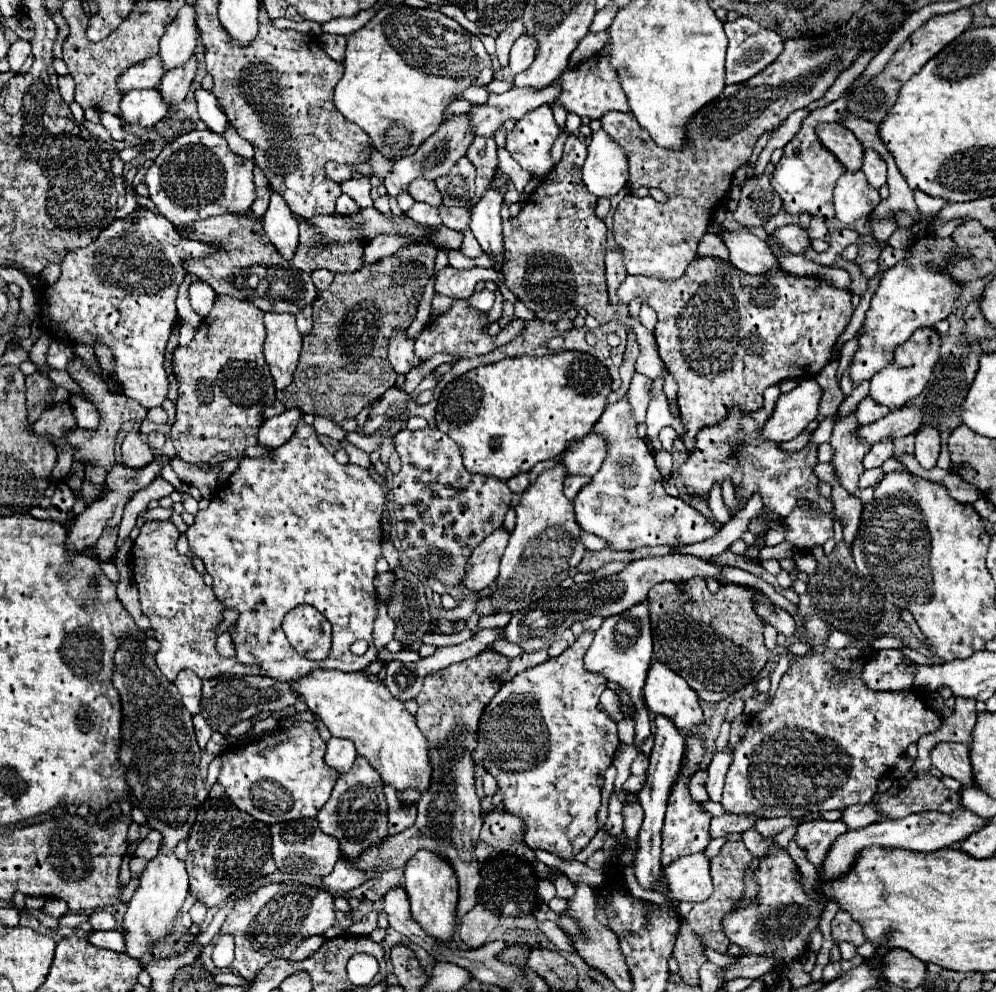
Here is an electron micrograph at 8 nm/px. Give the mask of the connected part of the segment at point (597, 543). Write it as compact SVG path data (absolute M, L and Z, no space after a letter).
M580 532L580 538L582 538L582 544L588 548L588 550L602 550L606 548L606 542L594 534L588 534L588 532Z

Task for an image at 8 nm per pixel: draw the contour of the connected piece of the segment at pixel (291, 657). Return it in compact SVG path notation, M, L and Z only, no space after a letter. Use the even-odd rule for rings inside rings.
M300 422L296 434L284 446L276 448L272 456L246 456L240 462L230 480L214 492L210 506L206 510L198 510L194 524L186 530L192 552L202 558L206 572L214 578L212 588L216 598L226 610L238 612L238 618L232 624L232 640L236 660L240 664L254 664L262 668L268 678L294 682L316 670L360 672L376 660L378 650L372 646L372 626L378 616L374 564L382 554L380 518L384 502L384 488L370 476L370 472L350 462L338 464L336 458L320 444L316 430L306 422ZM300 604L314 606L332 624L332 654L324 662L304 660L282 630L284 616ZM356 640L366 640L370 644L366 654L356 656L350 652L350 646ZM242 646L246 648L244 654L250 654L244 662Z

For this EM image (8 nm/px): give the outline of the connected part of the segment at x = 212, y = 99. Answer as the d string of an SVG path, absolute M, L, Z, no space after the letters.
M202 86L194 92L196 96L196 104L198 104L198 114L202 118L202 122L208 126L208 130L216 132L216 134L224 134L226 126L228 126L228 118L220 106L220 102L216 100L216 96L210 90L204 90Z

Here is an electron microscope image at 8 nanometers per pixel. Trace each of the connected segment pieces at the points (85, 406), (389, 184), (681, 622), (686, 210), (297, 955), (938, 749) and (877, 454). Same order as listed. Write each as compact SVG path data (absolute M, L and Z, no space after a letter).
M72 394L70 400L68 400L70 408L72 408L72 414L78 422L78 428L86 428L86 430L92 430L98 426L98 412L96 408L84 400L80 394Z
M466 114L446 120L438 128L438 132L434 132L432 138L428 138L428 142L424 142L424 146L420 146L420 150L416 150L416 154L404 156L398 162L394 162L392 172L384 180L384 186L386 186L388 194L392 198L396 198L398 194L402 194L410 186L410 182L414 178L440 178L440 176L448 174L450 168L456 164L456 160L466 154L466 148L472 144L472 140L474 140L474 134L472 134L472 130L466 122Z
M692 578L684 584L660 582L650 594L652 610L652 636L654 636L654 660L668 666L672 672L680 674L688 686L706 702L720 702L746 684L754 682L760 670L766 666L770 650L764 644L762 624L756 616L756 588L742 584L722 584L716 594L712 594L704 578Z
M800 38L784 40L784 50L776 58L776 62L766 66L760 74L748 78L748 82L726 86L718 98L708 102L702 110L698 110L692 116L692 120L686 126L684 146L680 150L668 150L668 148L656 146L656 142L650 138L650 134L636 122L636 116L632 112L606 112L600 118L602 130L618 146L622 146L628 152L628 166L630 166L628 184L632 188L638 188L638 186L660 188L668 196L668 200L660 204L651 196L640 198L628 194L615 209L613 215L614 240L620 246L628 274L654 276L660 280L680 278L684 274L684 270L688 268L688 264L696 258L698 244L700 244L702 236L706 234L708 224L714 218L714 212L726 200L734 170L740 164L744 164L746 160L750 160L756 140L764 132L770 132L782 120L786 120L790 112L794 112L798 108L806 108L810 102L822 98L824 92L840 76L844 66L848 66L848 58L852 58L852 46L832 46L832 48L828 46L828 50L820 50L820 52L818 50L810 52L810 50L806 50L808 46L812 46L812 40L808 40L808 42L804 42Z
M313 935L303 941L301 941L295 951L290 956L291 960L298 961L310 956L312 952L315 952L326 941L322 935Z
M942 742L932 750L932 766L936 766L944 776L960 780L964 786L974 786L974 772L970 762L970 750L966 744Z
M884 440L884 442L870 448L870 452L864 458L864 468L882 466L892 456L894 456L894 444L892 444L892 440Z

